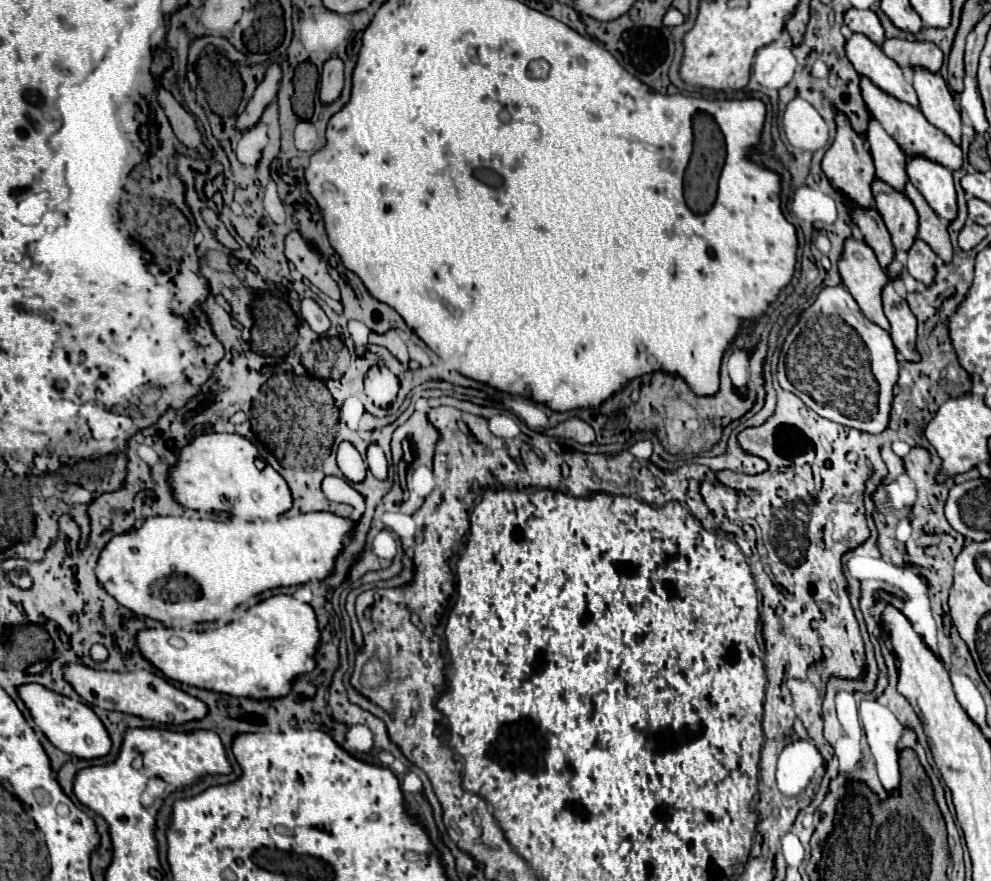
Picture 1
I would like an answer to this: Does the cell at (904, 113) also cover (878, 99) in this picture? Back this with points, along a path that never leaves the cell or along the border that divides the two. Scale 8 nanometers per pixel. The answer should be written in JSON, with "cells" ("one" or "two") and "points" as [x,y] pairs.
{"cells":"one","points":[[891,110]]}

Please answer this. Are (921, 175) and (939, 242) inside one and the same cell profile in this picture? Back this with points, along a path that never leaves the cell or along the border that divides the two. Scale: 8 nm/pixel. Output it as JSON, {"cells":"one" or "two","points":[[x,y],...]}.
{"cells":"two","points":[[908,181],[920,191],[920,194],[924,196],[932,210],[949,223]]}

